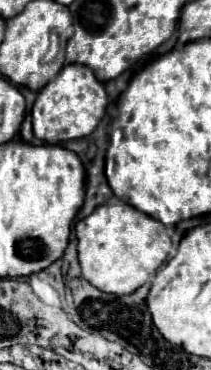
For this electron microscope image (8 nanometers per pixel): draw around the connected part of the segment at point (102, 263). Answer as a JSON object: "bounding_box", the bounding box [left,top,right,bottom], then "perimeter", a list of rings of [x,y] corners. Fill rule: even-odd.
{"bounding_box":[76,196,172,295],"perimeter":[[[115,196],[96,207],[92,215],[78,221],[76,235],[84,279],[88,279],[96,289],[112,295],[130,295],[142,287],[166,261],[172,245],[160,221],[154,221],[150,215]]]}

